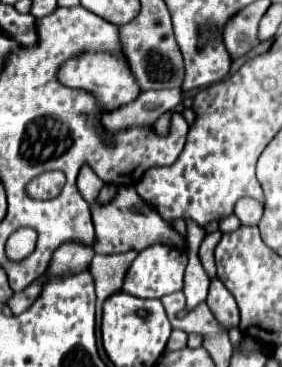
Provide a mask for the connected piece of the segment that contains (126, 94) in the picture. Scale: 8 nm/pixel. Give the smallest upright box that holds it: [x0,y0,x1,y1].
[57,51,141,113]

